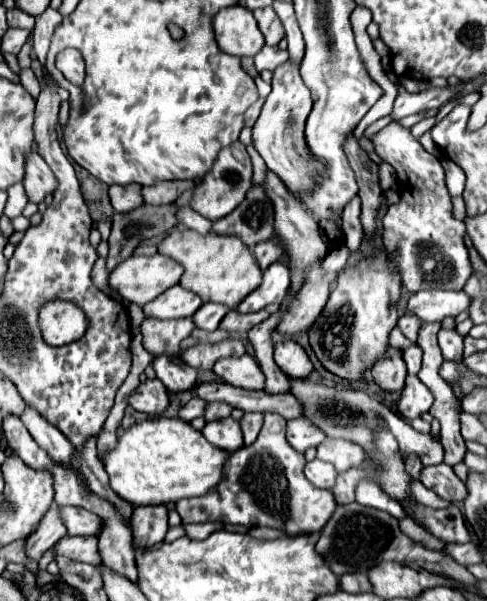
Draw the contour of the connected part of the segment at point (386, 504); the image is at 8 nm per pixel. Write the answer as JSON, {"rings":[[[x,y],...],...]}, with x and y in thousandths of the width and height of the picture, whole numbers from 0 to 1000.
{"rings":[[[741,802],[729,815],[729,829],[737,839],[745,842],[762,842],[762,845],[778,845],[786,852],[799,852],[803,859],[811,862],[832,862],[828,855],[828,845],[815,832],[807,832],[799,822],[791,822],[774,805],[762,805],[762,802]]]}

